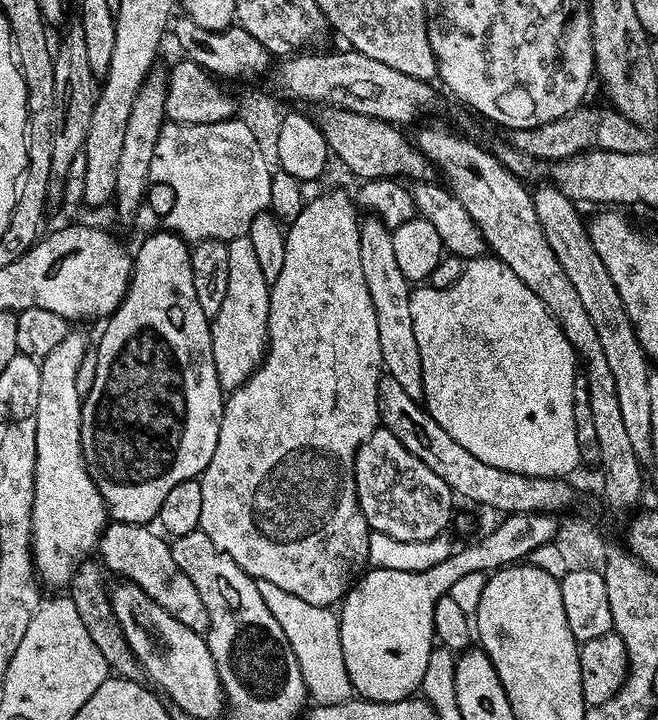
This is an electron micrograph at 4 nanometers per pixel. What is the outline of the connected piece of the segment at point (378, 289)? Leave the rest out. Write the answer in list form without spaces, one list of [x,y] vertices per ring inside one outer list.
[[[368,218],[360,224],[360,245],[358,258],[362,258],[362,274],[366,277],[366,290],[370,290],[370,302],[374,302],[374,318],[378,318],[378,346],[382,346],[383,371],[392,375],[392,380],[408,396],[424,396],[424,379],[422,378],[422,362],[418,354],[418,338],[414,338],[414,318],[410,318],[410,282],[402,274],[398,266],[398,258],[394,254],[394,238],[392,232],[375,218]]]

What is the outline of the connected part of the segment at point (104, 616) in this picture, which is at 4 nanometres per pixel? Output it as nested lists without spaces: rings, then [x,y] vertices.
[[[90,558],[80,561],[66,585],[67,593],[74,602],[74,606],[77,607],[82,624],[90,638],[93,639],[94,646],[98,647],[102,658],[106,660],[109,671],[119,679],[143,683],[147,679],[144,668],[138,662],[137,656],[130,650],[129,643],[126,642],[125,635],[122,634],[121,627],[114,618],[111,595],[108,586],[104,584],[102,574],[104,575],[103,569],[97,561]]]

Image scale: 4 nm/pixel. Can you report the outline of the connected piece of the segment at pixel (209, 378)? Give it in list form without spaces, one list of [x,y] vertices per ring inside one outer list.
[[[159,230],[148,236],[134,252],[132,261],[132,280],[128,283],[128,292],[124,300],[107,317],[104,333],[100,336],[100,345],[96,348],[96,373],[92,376],[92,385],[86,388],[80,406],[80,445],[84,451],[84,461],[96,489],[104,499],[107,515],[121,524],[151,525],[162,510],[162,502],[166,502],[166,494],[178,486],[183,480],[197,479],[206,470],[210,458],[214,458],[214,446],[218,446],[218,430],[222,426],[222,414],[226,399],[225,389],[220,387],[218,374],[214,366],[212,353],[212,330],[210,317],[202,314],[202,306],[198,306],[198,298],[194,298],[194,274],[190,270],[192,257],[189,245],[171,230]]]

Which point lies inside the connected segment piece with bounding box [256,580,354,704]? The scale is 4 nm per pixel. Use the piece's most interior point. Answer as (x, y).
(314, 633)

